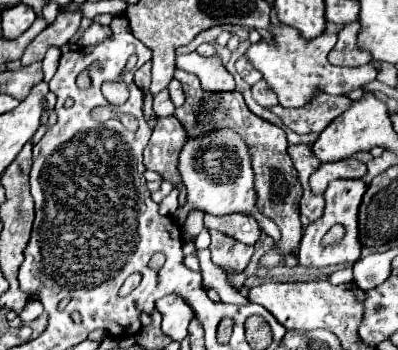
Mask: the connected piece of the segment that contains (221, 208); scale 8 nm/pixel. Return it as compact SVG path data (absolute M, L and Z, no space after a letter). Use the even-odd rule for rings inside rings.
M230 129L210 131L210 135L200 135L198 139L188 139L178 155L176 169L180 173L182 185L186 189L186 203L178 207L176 221L184 223L192 209L200 209L210 215L228 215L228 213L248 213L254 215L259 227L275 241L280 239L280 231L275 223L265 217L256 208L254 191L254 171L250 165L250 153L246 143L234 135Z

